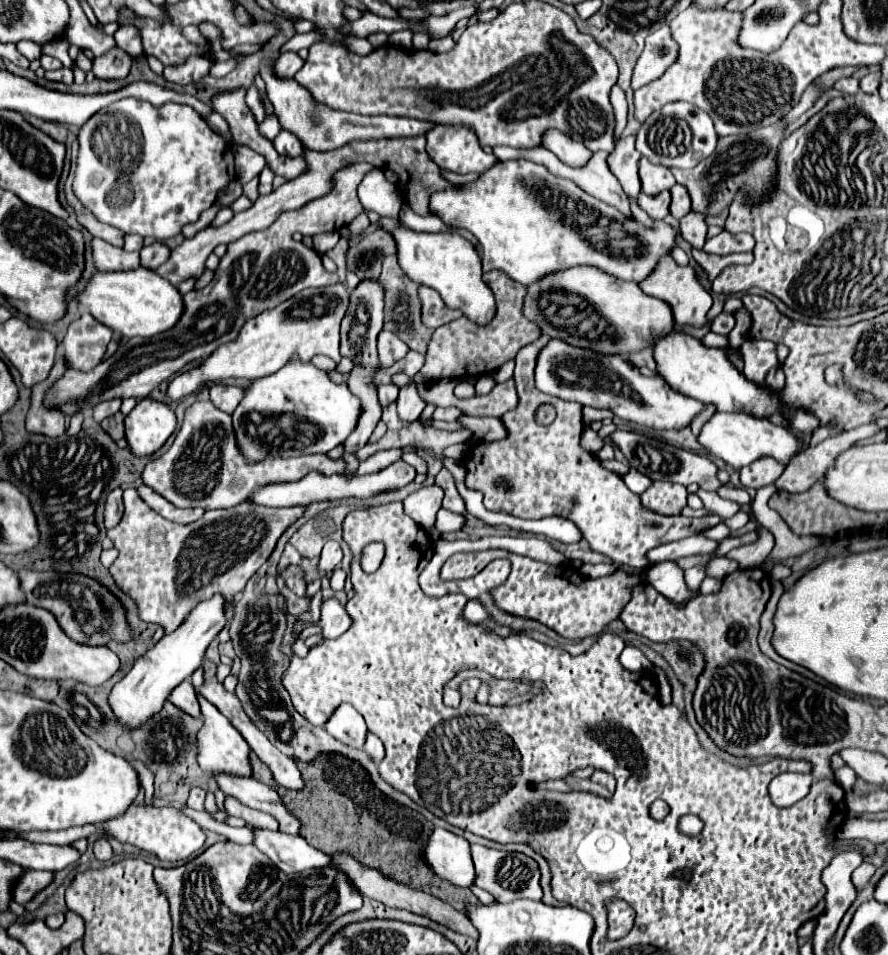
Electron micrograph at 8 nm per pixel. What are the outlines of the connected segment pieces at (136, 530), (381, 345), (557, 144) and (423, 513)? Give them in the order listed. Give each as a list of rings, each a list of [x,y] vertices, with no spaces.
[[[136,489],[124,491],[124,505],[126,511],[122,521],[116,527],[108,529],[108,537],[114,541],[120,553],[110,567],[110,575],[114,577],[116,585],[138,605],[140,619],[146,623],[158,623],[164,629],[164,635],[178,629],[200,601],[206,601],[214,595],[224,597],[226,609],[232,607],[234,599],[242,593],[248,579],[264,561],[268,561],[270,553],[276,547],[276,541],[286,531],[286,527],[298,521],[304,513],[304,507],[262,507],[256,503],[244,503],[232,509],[206,511],[198,521],[180,525],[152,511],[140,499]]]
[[[382,331],[378,335],[378,355],[380,355],[382,367],[392,367],[406,353],[408,353],[408,345],[404,345],[404,341],[400,341],[394,333]]]
[[[546,133],[544,147],[550,149],[556,157],[560,157],[562,163],[566,163],[570,167],[582,167],[592,157],[590,149],[586,149],[578,141],[572,141],[570,137],[564,137],[562,133]]]
[[[420,489],[410,493],[404,501],[404,513],[416,521],[418,527],[428,531],[436,521],[436,511],[432,511],[432,499],[420,499]]]

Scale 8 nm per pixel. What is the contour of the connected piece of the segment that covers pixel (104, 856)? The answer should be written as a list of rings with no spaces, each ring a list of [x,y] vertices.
[[[106,837],[94,841],[92,847],[94,847],[94,855],[96,855],[96,859],[100,859],[100,861],[108,861],[108,859],[112,857],[112,847],[110,847],[110,843],[108,843]]]

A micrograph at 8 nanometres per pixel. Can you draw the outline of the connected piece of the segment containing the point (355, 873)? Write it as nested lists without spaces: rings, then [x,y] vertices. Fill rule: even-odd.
[[[334,853],[332,855],[332,865],[336,865],[338,869],[342,869],[352,881],[354,885],[360,889],[362,895],[366,897],[372,897],[384,905],[390,905],[390,907],[396,907],[396,909],[406,909],[406,911],[412,911],[412,913],[418,913],[418,915],[424,915],[424,917],[430,917],[432,921],[440,923],[440,925],[446,925],[450,929],[454,929],[456,933],[462,933],[462,935],[468,935],[472,939],[478,939],[478,933],[476,933],[476,927],[472,927],[472,923],[468,923],[468,917],[460,911],[456,911],[454,907],[450,907],[448,903],[424,893],[424,891],[418,891],[418,889],[410,889],[408,885],[402,885],[398,881],[394,881],[392,877],[386,877],[382,871],[378,869],[372,869],[372,867],[366,867],[362,865],[360,861],[356,861],[350,853]]]

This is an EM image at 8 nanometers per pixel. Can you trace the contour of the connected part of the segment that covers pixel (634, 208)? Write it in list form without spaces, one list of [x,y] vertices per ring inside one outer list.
[[[629,197],[629,199],[630,199],[630,208],[634,218],[637,221],[643,223],[646,227],[652,227],[653,226],[652,218],[650,218],[645,211],[638,207],[636,200],[632,199],[631,197]]]

